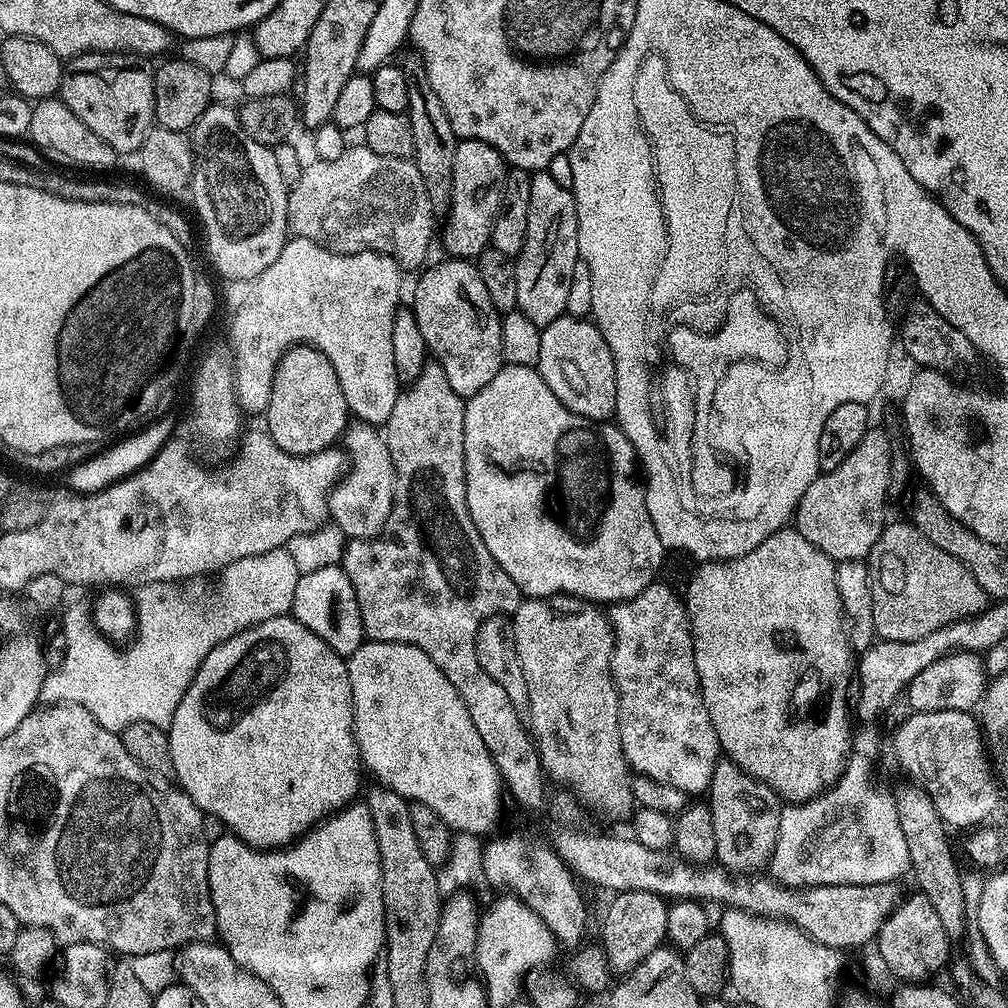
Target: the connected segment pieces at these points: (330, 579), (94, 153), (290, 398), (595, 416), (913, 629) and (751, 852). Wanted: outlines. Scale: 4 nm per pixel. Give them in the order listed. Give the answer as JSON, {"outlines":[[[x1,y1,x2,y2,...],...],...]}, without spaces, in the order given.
{"outlines":[[[340,564,322,566,322,570,314,570,301,575,298,590,294,592,291,615,295,616,298,622,302,622,302,626,314,630,314,634,318,634,318,638,322,638,322,642,326,642,326,646,333,648,339,656,347,658,354,650,358,650,360,644,365,643,362,610,358,610,356,591]],[[49,98,47,100,37,100,32,104,32,113,30,114,30,130,27,139,32,140,36,148,41,148,52,160,57,160,57,165,68,166,64,164,73,164,76,168,93,168,93,173,104,174,107,168,112,168,118,160,118,154,70,106,66,106,64,101,59,98]],[[307,346,294,347,285,354,276,367,266,419,268,435,291,456,322,452,343,437,350,424,348,403,326,354]],[[563,315,542,329,542,350,538,350,540,377,554,390,566,407,587,420,608,422,616,415,616,367,614,354,606,346,606,338,591,319,583,316]],[[911,522,889,523,866,557,874,594,874,626,880,640,910,642,947,624,969,620,989,607,990,597,958,558,938,550]],[[717,760,712,775,712,785,706,793,706,803,714,818,714,842,716,843,716,860,721,868,727,868,737,874,756,874,767,869,772,863,774,846,778,842,778,826,782,801,776,791,766,786,761,780,755,780,746,774,733,760]]]}

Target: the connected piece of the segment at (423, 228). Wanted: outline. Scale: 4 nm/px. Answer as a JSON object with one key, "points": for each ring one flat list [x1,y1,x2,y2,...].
{"points":[[348,146,337,161,313,159,305,167,298,186,288,193,288,223,296,236,313,240,331,252,382,252,397,260,401,269,425,267,432,248,432,212,434,206,426,194,426,185,418,166,411,160,386,158,386,154,374,154,367,146]]}

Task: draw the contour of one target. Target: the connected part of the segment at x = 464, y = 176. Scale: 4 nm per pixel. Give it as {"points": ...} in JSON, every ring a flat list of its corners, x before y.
{"points":[[460,140,454,150,454,170,452,171,452,198,447,205,448,221,444,224,444,248,449,257,472,260,479,257,492,242,492,227,502,211,504,203,504,185,506,183,506,165,504,159,486,142]]}

